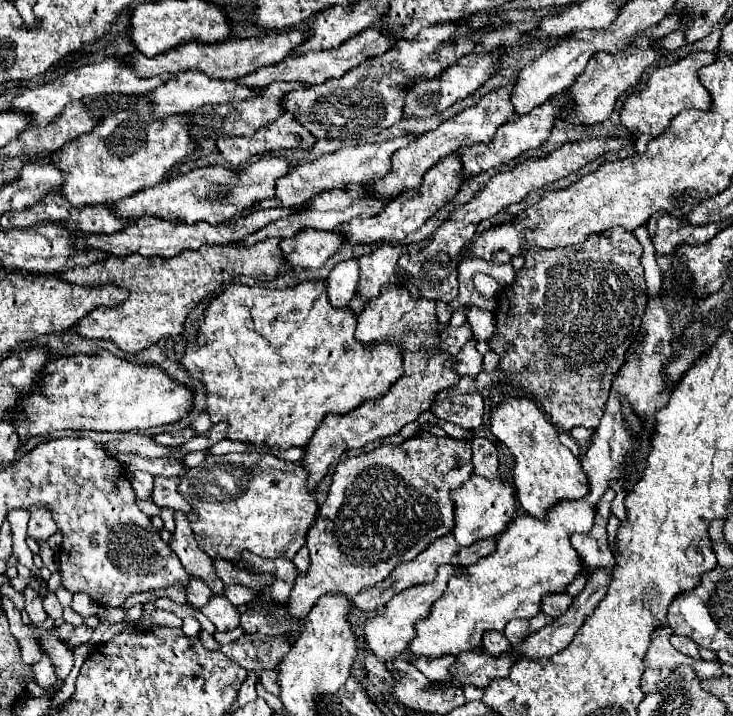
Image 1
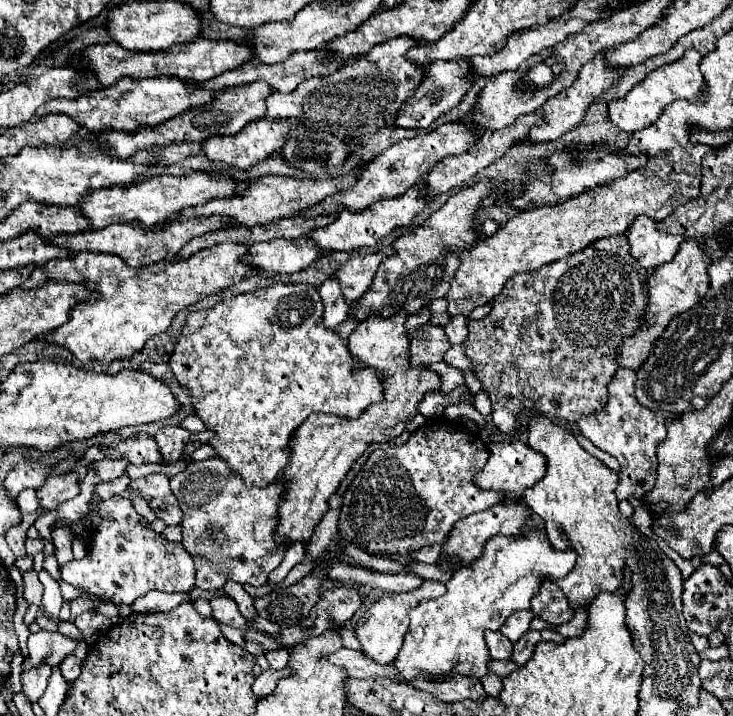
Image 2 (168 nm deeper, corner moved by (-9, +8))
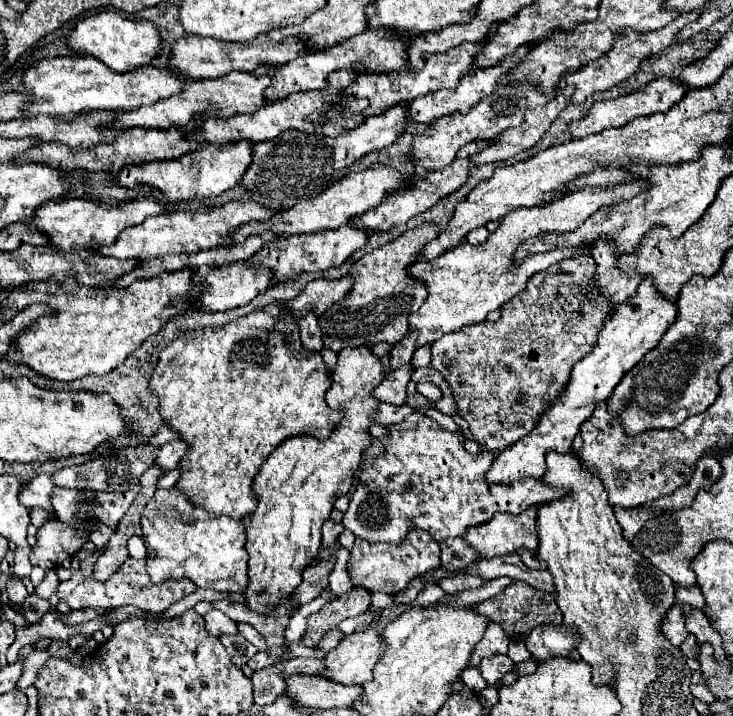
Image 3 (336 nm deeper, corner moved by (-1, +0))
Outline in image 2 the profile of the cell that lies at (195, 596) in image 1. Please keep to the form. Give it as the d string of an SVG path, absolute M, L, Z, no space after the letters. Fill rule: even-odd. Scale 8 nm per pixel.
M207 459L201 463L187 465L181 473L177 473L171 479L171 491L179 501L179 507L183 511L181 519L181 545L191 553L197 569L197 587L201 589L223 589L227 581L249 581L249 585L261 587L267 583L269 573L261 573L261 565L279 565L285 549L273 541L273 529L277 527L277 505L281 503L281 497L285 493L283 483L277 479L273 485L261 489L261 487L245 487L241 477L235 477L229 473L227 465L223 461ZM237 565L237 569L233 569ZM245 565L253 565L249 569L249 577L245 577Z

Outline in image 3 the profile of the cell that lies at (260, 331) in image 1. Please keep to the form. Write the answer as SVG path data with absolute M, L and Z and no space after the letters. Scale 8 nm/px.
M273 301L265 307L255 309L249 315L237 317L231 323L225 325L211 325L211 327L203 327L203 329L193 329L193 331L183 331L171 345L167 345L161 353L159 353L159 361L155 367L155 373L151 377L151 389L161 397L159 401L159 411L163 415L163 419L167 421L169 427L177 429L181 433L181 437L191 445L189 455L181 459L179 467L181 467L181 477L179 477L179 489L183 489L187 493L187 497L197 503L203 505L209 513L215 515L231 515L231 517L247 517L253 513L255 509L255 493L253 493L253 477L259 473L261 463L267 459L267 455L287 437L291 435L313 435L317 439L325 439L331 435L333 429L337 429L337 421L341 421L341 413L337 413L337 409L329 409L329 405L325 405L325 391L331 385L331 373L327 369L327 365L323 363L321 353L313 353L309 349L305 349L301 345L301 335L299 335L299 323L297 317L293 317L293 313L289 313L287 305L283 301Z

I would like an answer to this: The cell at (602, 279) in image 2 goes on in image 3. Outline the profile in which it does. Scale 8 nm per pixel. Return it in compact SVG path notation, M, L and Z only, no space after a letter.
M581 255L551 265L549 269L535 273L525 291L501 307L501 317L497 323L465 325L465 329L449 333L441 337L441 341L433 343L431 365L449 381L449 387L457 399L459 415L467 419L473 439L487 451L503 451L533 431L543 411L549 409L549 405L565 391L577 359L593 351L597 337L609 319L605 301L593 293L593 269L597 269L597 263L591 255Z

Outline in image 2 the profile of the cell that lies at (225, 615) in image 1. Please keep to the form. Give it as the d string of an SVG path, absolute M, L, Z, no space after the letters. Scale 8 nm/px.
M213 597L211 609L213 609L213 617L219 623L225 623L225 625L231 625L231 627L237 627L237 629L247 629L247 621L239 613L237 603L231 597Z

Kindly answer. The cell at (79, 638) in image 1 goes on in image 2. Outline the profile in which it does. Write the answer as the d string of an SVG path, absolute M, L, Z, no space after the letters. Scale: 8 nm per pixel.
M33 631L29 635L29 655L23 661L23 671L41 667L41 665L59 665L75 647L77 641L61 635L61 633L49 633L49 631Z

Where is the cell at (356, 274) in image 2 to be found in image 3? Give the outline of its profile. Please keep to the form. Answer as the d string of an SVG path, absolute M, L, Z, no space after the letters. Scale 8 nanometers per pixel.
M349 275L335 279L335 281L315 279L315 281L307 283L305 291L299 297L295 297L293 301L287 301L287 303L289 303L289 309L295 317L305 315L313 309L315 309L317 315L321 315L331 305L345 299L347 293L349 293L349 287L353 287L353 277L349 277Z

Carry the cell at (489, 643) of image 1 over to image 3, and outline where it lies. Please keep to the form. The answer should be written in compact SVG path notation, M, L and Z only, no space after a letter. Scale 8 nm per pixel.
M497 653L493 657L485 657L485 661L481 661L481 665L479 665L479 671L489 685L495 685L503 679L505 673L511 671L511 667L513 667L513 661L507 655Z

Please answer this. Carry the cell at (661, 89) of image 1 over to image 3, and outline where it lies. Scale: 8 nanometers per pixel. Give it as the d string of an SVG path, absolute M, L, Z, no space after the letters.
M657 77L657 79L653 79L651 83L647 83L645 87L641 87L639 91L635 91L635 93L631 93L631 95L593 103L593 107L589 109L589 113L587 113L583 119L573 121L573 123L569 125L569 133L579 139L579 137L587 137L587 135L601 133L601 131L611 129L611 127L627 125L629 121L633 121L633 117L647 117L647 115L653 115L653 113L665 113L665 111L669 111L677 101L681 101L681 99L685 97L685 93L687 93L687 89L685 89L685 85L681 85L681 81L671 79L671 77Z

